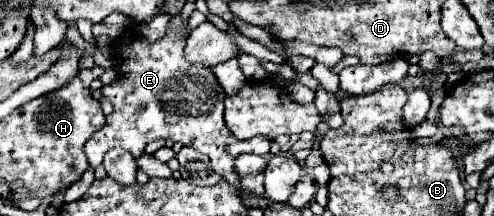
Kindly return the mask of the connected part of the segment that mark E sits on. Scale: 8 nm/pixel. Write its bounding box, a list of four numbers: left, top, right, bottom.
[85,21,270,187]

